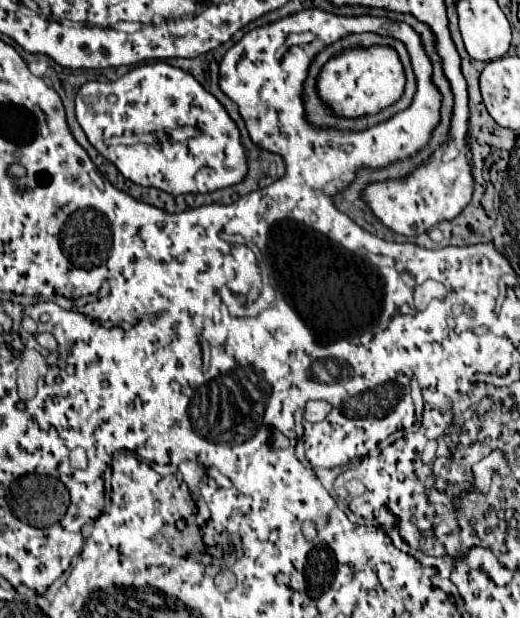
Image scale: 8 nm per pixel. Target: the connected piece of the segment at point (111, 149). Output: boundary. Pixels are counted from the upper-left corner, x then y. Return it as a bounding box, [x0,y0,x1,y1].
[76,63,248,195]

